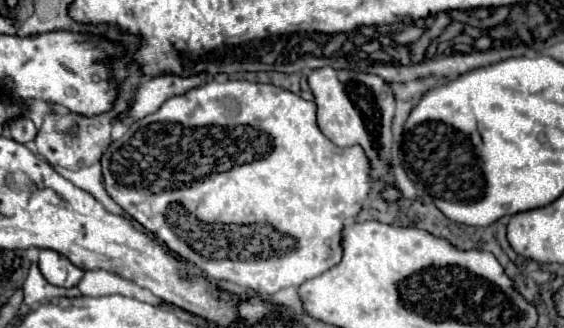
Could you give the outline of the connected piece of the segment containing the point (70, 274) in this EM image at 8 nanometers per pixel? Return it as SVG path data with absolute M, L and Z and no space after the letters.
M41 250L39 254L39 268L47 282L63 288L73 288L83 278L83 270L69 264L65 256L53 250Z

